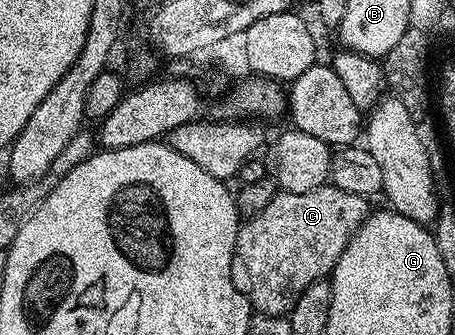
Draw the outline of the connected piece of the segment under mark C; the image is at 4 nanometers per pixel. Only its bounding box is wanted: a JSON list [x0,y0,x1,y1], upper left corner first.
[236,185,371,315]

